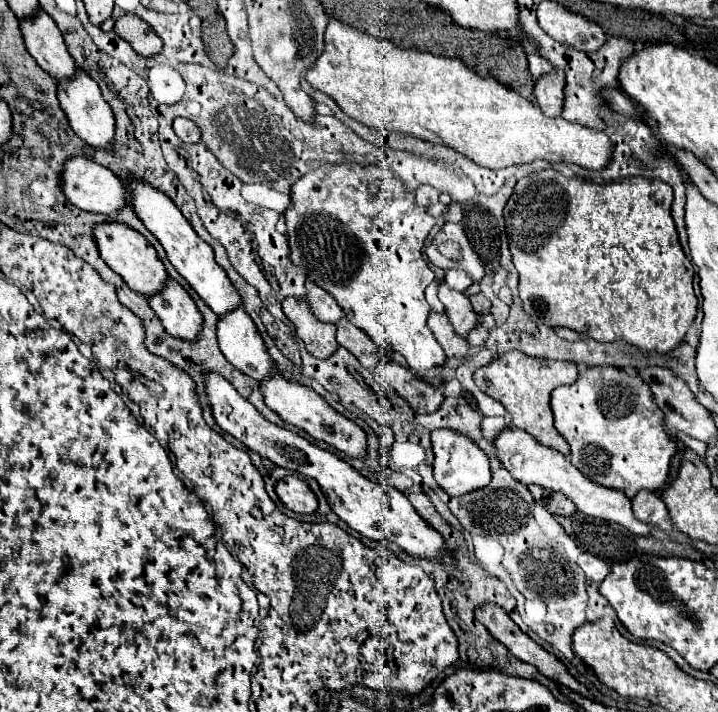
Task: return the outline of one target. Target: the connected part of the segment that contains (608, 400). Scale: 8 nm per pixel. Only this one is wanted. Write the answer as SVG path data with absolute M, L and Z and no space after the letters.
M617 367L583 369L573 385L553 389L551 411L555 415L557 431L571 445L571 463L593 483L609 489L621 489L629 499L633 499L641 489L657 491L665 483L677 445L665 431L661 409L653 403L649 387L641 381L637 373L629 375L625 369Z

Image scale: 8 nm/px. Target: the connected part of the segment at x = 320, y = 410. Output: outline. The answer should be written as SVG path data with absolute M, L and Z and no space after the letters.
M273 373L269 379L259 381L259 391L263 395L265 405L271 411L275 411L285 423L291 423L291 425L303 429L315 441L323 441L323 443L327 443L327 445L335 447L337 451L343 451L351 457L363 457L365 455L365 447L367 447L365 431L357 423L353 423L351 419L343 417L333 407L329 407L329 403L323 397L319 397L313 389L299 385L299 383L293 383L293 381L287 381L279 373Z

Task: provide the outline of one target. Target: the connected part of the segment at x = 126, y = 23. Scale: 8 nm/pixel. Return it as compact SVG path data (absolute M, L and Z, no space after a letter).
M123 15L119 19L115 19L115 27L113 31L125 39L139 55L143 57L151 57L157 55L163 49L163 41L157 37L157 33L137 15Z

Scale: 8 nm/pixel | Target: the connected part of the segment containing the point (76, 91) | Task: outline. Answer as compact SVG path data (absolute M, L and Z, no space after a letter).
M85 71L77 73L77 77L73 77L73 81L57 81L57 99L59 99L63 113L69 119L71 129L77 133L77 137L81 137L85 143L89 143L93 147L109 149L109 145L113 141L113 133L115 133L113 111L105 103L103 95L99 91L99 85Z

